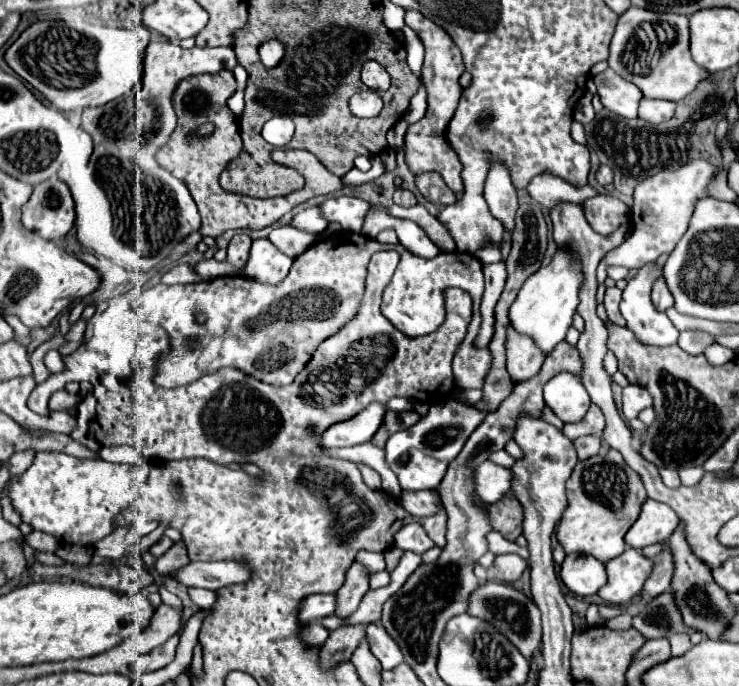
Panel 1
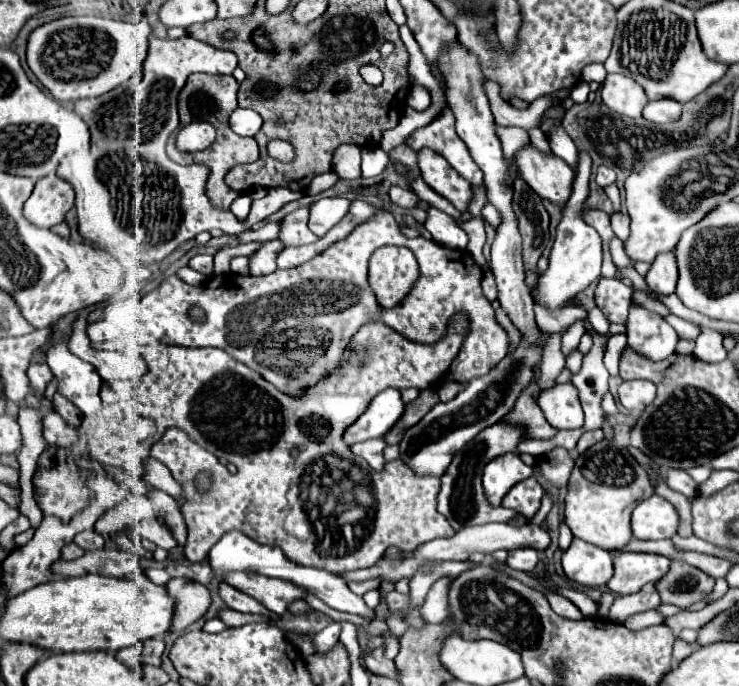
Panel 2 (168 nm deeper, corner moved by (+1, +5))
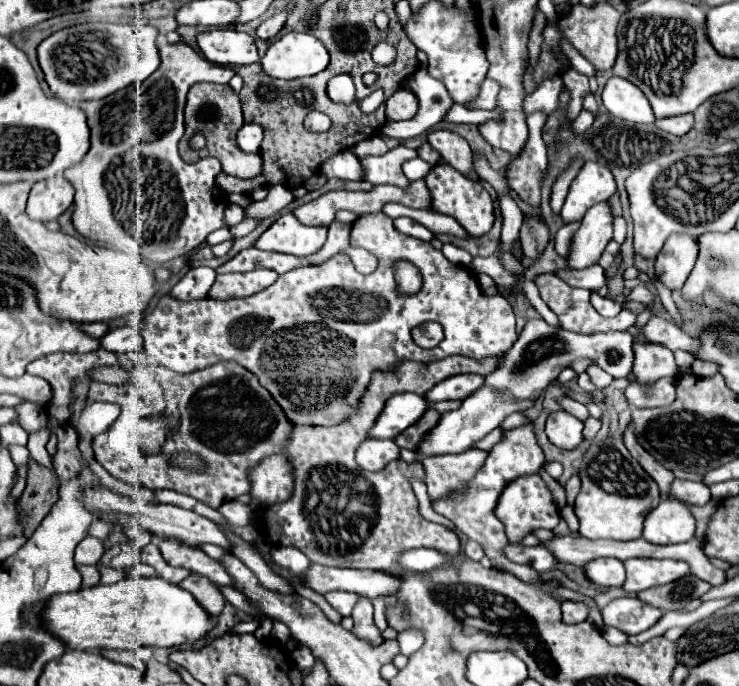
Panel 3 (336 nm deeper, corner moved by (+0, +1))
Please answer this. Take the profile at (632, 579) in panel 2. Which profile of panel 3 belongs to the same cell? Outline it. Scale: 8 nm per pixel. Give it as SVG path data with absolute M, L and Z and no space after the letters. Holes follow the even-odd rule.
M630 558L626 566L626 592L640 592L652 586L674 582L690 572L690 566L682 560L654 560L654 558Z

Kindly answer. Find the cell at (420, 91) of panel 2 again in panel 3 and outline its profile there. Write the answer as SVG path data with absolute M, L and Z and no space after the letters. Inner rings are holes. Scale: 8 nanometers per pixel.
M424 66L410 78L410 88L418 96L420 110L412 120L404 120L404 122L390 120L388 122L388 134L398 140L414 138L414 136L420 136L422 132L430 130L438 122L442 122L444 116L448 114L448 110L454 106L452 96L448 94L446 86L442 82L434 80L426 72Z

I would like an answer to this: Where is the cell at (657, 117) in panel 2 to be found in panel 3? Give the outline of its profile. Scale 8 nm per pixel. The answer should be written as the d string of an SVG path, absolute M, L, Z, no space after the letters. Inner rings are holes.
M682 114L682 116L674 116L674 118L664 118L664 120L656 120L654 122L660 130L670 132L674 136L684 136L688 134L688 130L692 130L694 126L694 116L692 114Z

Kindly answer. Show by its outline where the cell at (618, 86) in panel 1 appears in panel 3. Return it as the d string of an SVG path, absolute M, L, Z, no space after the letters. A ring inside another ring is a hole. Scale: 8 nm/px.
M612 76L606 82L606 88L602 92L602 102L616 118L624 118L628 122L644 122L644 124L654 122L648 98L644 98L644 94L624 78Z

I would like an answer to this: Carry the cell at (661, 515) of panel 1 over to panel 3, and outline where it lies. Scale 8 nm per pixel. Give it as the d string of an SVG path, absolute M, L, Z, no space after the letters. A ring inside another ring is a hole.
M662 500L644 522L644 538L654 544L680 544L694 538L696 520L678 500Z

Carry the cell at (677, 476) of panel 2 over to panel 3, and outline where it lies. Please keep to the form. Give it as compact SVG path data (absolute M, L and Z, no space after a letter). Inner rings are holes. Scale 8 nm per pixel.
M674 480L672 490L668 494L672 500L686 502L690 506L704 506L710 500L710 490L702 482L692 482L692 480Z

